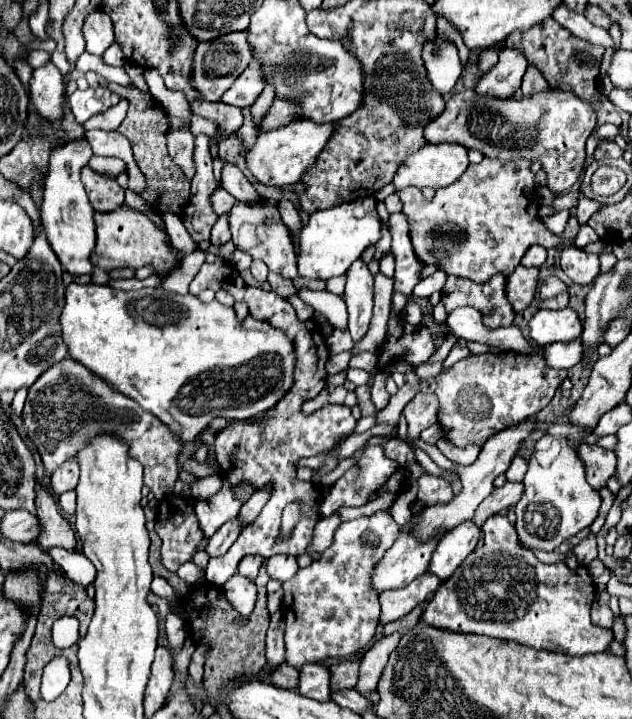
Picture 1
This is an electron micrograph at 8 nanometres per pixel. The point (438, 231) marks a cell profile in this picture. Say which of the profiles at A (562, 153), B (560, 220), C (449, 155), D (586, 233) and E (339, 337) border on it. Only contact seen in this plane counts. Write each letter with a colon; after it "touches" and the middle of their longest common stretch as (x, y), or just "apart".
A: touches (509, 159)
B: touches (552, 231)
C: touches (456, 180)
D: touches (576, 234)
E: apart

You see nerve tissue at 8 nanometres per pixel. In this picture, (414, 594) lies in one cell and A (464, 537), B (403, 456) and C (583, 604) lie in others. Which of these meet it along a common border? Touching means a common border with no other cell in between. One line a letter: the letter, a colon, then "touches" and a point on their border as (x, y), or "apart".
A: touches (435, 574)
B: apart
C: touches (435, 591)

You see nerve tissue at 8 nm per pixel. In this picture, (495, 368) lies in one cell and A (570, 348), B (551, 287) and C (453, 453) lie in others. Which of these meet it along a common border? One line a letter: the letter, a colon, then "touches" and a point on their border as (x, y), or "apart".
A: touches (551, 367)
B: apart
C: touches (458, 446)

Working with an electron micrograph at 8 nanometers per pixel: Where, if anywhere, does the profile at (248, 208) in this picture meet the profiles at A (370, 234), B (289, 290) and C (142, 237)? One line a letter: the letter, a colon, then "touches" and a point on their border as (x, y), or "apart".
A: touches (296, 260)
B: touches (280, 274)
C: apart

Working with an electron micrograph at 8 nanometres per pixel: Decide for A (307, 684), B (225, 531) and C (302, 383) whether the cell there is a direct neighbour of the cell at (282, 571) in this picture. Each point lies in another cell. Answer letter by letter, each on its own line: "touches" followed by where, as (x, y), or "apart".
A: apart
B: apart
C: touches (282, 552)

